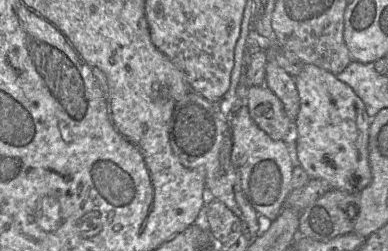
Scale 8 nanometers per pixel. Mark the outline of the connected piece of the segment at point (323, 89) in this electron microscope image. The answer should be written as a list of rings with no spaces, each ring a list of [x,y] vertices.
[[[304,64],[294,79],[300,99],[299,112],[294,122],[294,139],[300,166],[310,178],[324,180],[330,189],[358,194],[372,180],[368,157],[369,128],[372,119],[367,114],[364,102],[349,85],[313,64]]]

